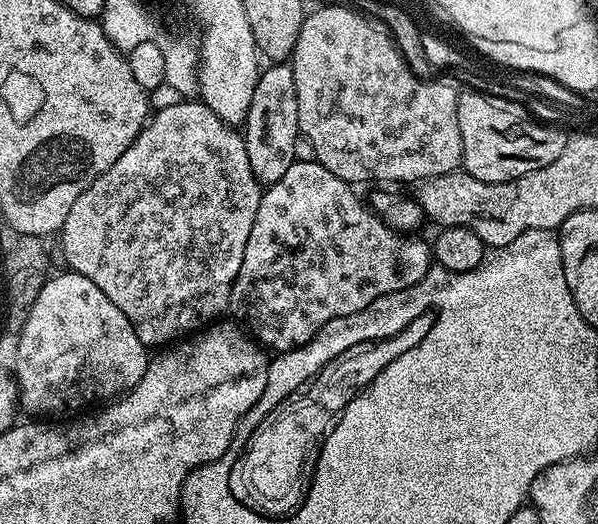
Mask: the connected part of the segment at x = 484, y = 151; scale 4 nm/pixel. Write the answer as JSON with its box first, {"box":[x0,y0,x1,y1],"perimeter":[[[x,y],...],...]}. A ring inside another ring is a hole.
{"box":[457,89,566,183],"perimeter":[[[473,89],[457,94],[459,135],[463,135],[461,165],[464,172],[483,183],[519,179],[531,171],[539,171],[539,167],[547,167],[547,163],[555,163],[563,155],[566,134],[561,134],[552,123],[538,120],[520,100],[514,100],[484,97]]]}

